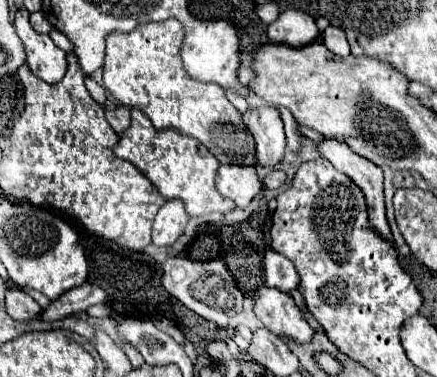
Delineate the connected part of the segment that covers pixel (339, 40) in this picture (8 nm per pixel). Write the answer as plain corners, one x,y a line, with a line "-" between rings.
326,27
326,31
322,33
322,39
324,39
324,45
338,57
346,57
350,53
350,47
348,47
348,41
346,41
346,35
342,29
338,27

